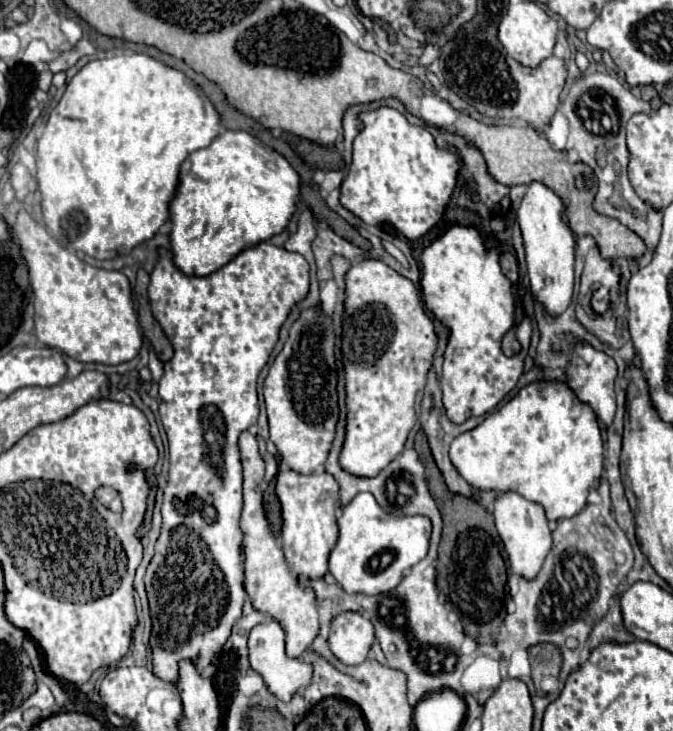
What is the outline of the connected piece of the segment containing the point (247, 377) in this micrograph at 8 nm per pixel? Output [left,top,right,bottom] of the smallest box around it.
[145,241,309,683]

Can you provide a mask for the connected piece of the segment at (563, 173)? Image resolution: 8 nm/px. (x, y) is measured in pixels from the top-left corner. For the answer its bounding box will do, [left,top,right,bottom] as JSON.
[453,115,647,259]

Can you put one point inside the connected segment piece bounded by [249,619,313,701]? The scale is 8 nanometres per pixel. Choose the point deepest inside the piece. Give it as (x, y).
(284, 676)

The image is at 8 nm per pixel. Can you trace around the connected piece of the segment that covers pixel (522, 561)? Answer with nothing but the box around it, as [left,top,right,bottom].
[495,491,551,579]

